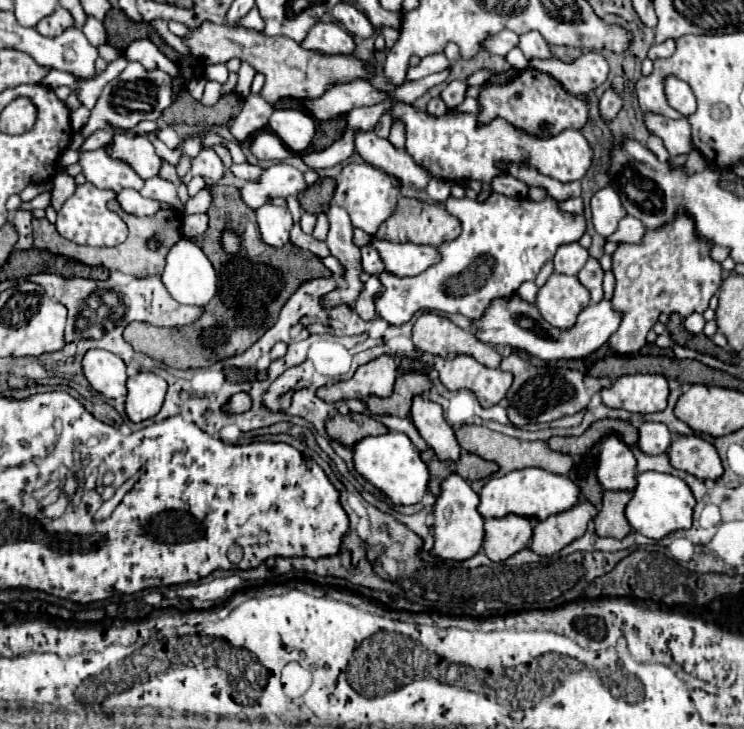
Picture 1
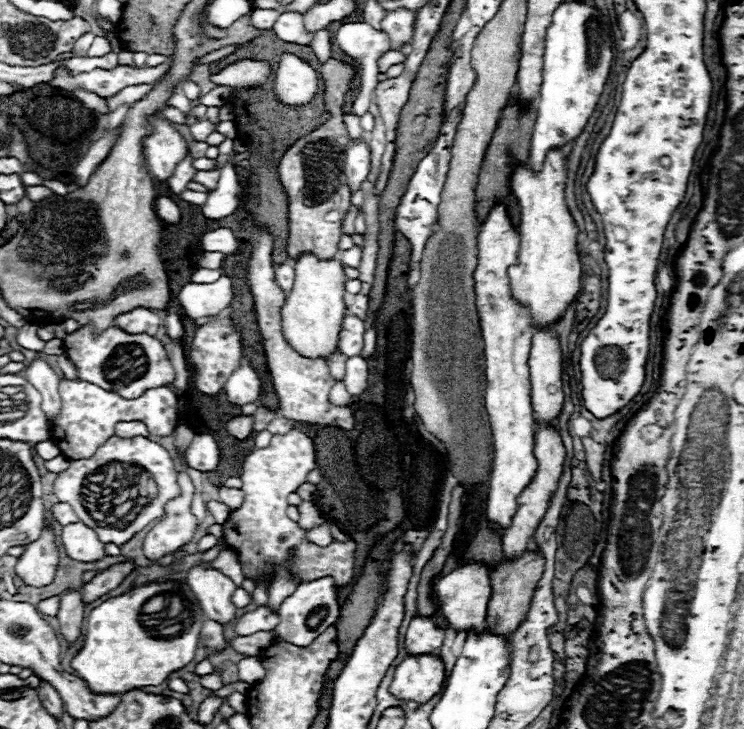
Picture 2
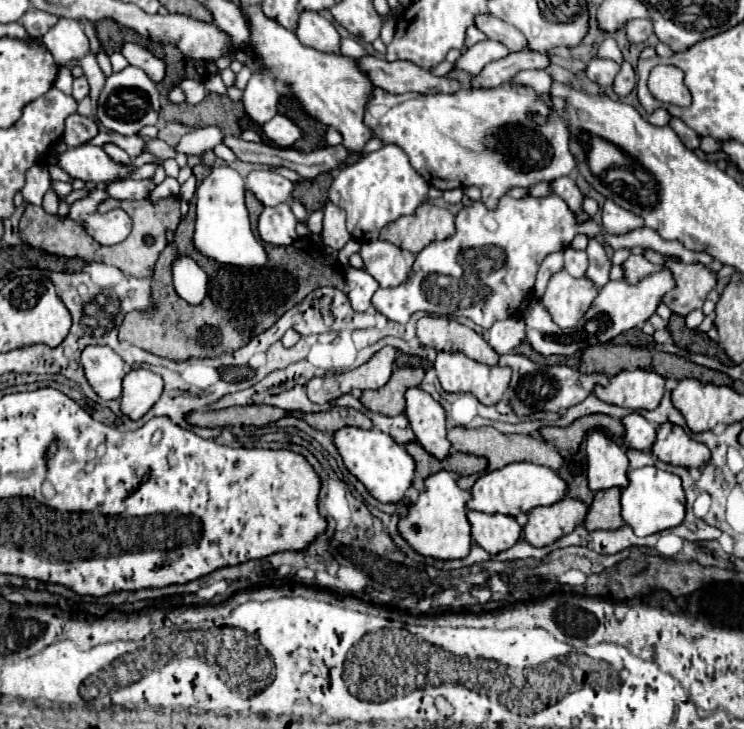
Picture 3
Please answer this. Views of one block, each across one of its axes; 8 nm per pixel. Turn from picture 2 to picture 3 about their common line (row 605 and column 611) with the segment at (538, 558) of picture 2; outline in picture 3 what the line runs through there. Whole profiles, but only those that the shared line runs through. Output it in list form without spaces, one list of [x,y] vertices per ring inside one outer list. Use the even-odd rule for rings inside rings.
[[[608,488],[600,490],[594,496],[594,502],[590,506],[590,512],[584,520],[584,526],[592,530],[614,530],[624,524],[620,514],[620,488]]]

